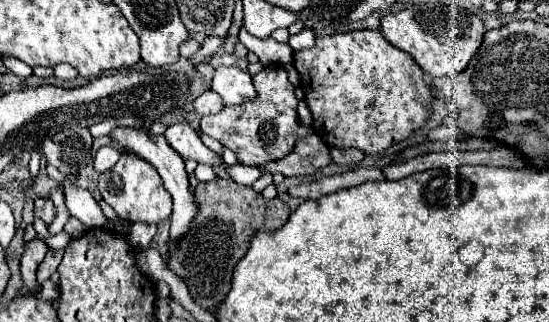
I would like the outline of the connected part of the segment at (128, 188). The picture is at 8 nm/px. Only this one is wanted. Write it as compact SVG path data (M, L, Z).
M123 155L113 169L105 171L99 175L99 191L109 203L119 217L129 219L131 223L141 221L141 223L153 223L159 225L171 215L171 197L167 189L163 187L163 181L159 173L141 157L137 155Z

